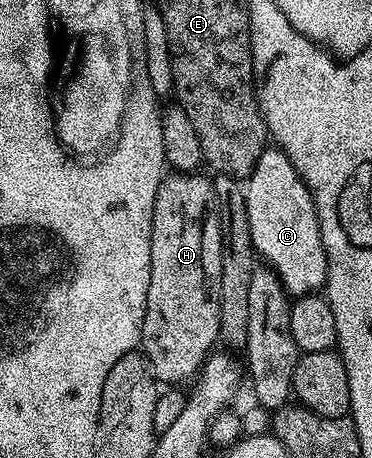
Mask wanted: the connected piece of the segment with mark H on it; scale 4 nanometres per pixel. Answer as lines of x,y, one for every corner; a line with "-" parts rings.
172,172
161,181
152,213
152,243
150,244
150,288
146,296
144,323
140,329
139,345
153,368
153,376
160,384
180,384
183,378
191,379
203,367
209,354
213,353
220,337
220,285
222,284
222,232
220,217
216,211
216,193
212,187
212,178
203,178
200,172

